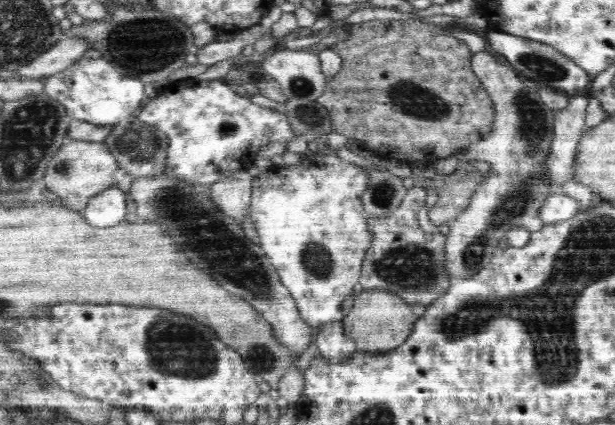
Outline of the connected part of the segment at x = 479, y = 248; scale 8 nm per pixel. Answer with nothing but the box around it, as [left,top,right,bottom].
[444,52,554,278]

